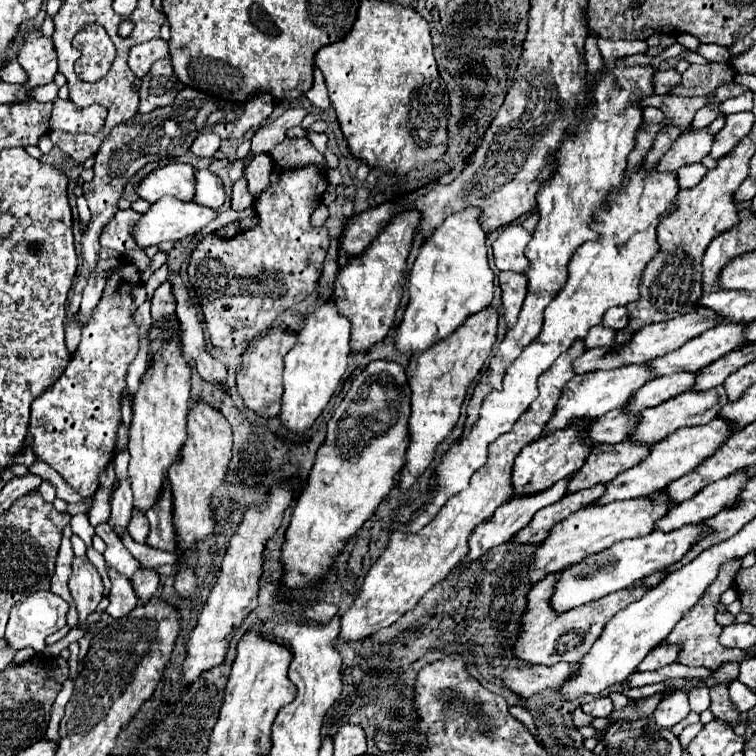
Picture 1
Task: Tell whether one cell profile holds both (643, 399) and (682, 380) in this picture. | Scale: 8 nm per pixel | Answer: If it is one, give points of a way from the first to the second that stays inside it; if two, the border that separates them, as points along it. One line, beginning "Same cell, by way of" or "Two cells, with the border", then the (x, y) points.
Same cell, by way of (662, 387)

